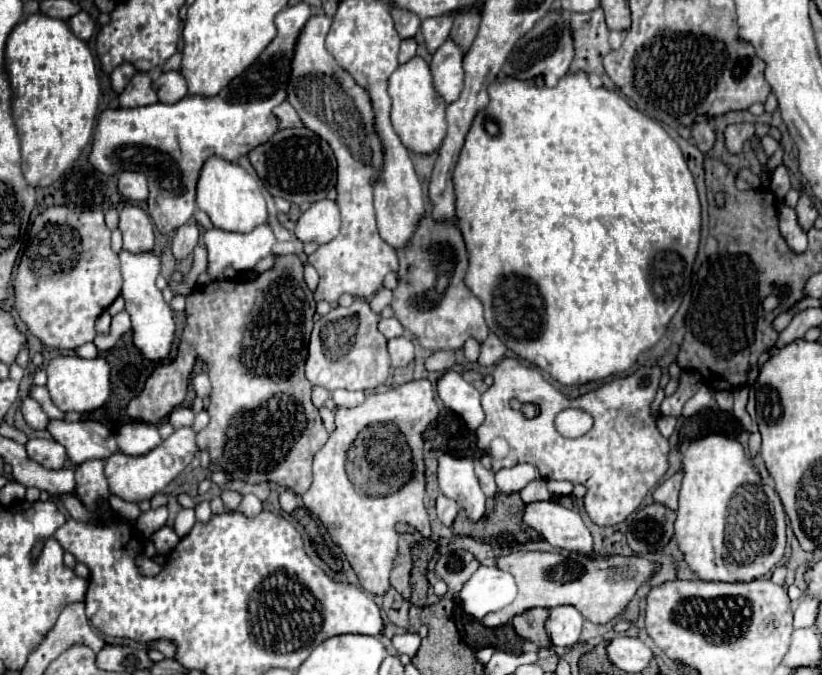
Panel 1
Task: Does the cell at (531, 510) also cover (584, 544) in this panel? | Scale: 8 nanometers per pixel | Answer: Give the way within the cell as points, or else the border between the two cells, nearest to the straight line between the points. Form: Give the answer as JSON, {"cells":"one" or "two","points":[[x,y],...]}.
{"cells":"one","points":[[586,537]]}

